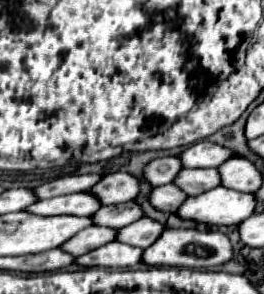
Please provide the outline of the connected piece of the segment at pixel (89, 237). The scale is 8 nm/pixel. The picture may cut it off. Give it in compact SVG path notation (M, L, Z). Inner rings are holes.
M91 225L89 229L83 229L81 233L73 235L69 241L65 241L65 245L61 245L61 249L65 253L71 253L71 255L81 255L81 253L89 253L109 241L113 241L117 231L113 229L105 229L105 227L97 227L97 225Z

